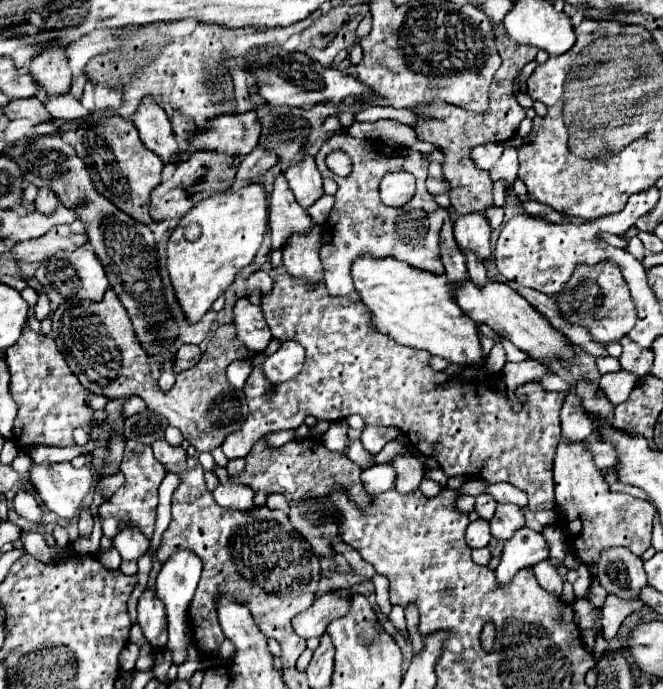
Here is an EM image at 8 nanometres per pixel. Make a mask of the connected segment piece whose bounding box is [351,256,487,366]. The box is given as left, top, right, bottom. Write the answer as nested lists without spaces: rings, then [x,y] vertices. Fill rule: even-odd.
[[[369,256],[357,258],[357,262],[353,262],[351,274],[353,274],[355,290],[359,292],[363,304],[369,306],[369,310],[373,312],[373,324],[383,334],[389,334],[391,338],[395,338],[403,346],[421,348],[421,350],[427,350],[433,356],[441,356],[449,364],[477,366],[479,362],[483,362],[483,364],[487,362],[487,356],[483,354],[483,348],[481,348],[481,342],[479,342],[477,322],[473,322],[459,308],[459,304],[457,304],[457,300],[453,296],[453,286],[449,284],[445,274],[437,276],[437,274],[421,272],[417,268],[409,268],[409,264],[397,262],[393,258],[379,258],[377,260],[377,258],[369,258]]]

